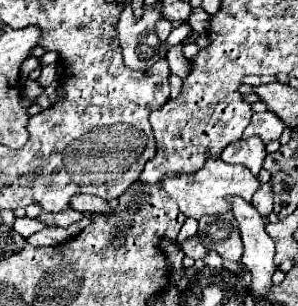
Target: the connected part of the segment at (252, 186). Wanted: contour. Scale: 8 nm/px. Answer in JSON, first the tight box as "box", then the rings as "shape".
{"box":[160,159,260,219],"shape":[[[208,159],[204,163],[204,167],[198,169],[194,175],[166,175],[166,179],[162,179],[160,185],[168,193],[168,197],[178,203],[180,211],[186,217],[200,219],[202,215],[228,213],[230,211],[228,197],[234,197],[234,195],[238,195],[250,203],[252,195],[260,187],[260,181],[256,175],[246,171],[246,167],[230,165],[230,163],[224,163],[222,159]]]}

